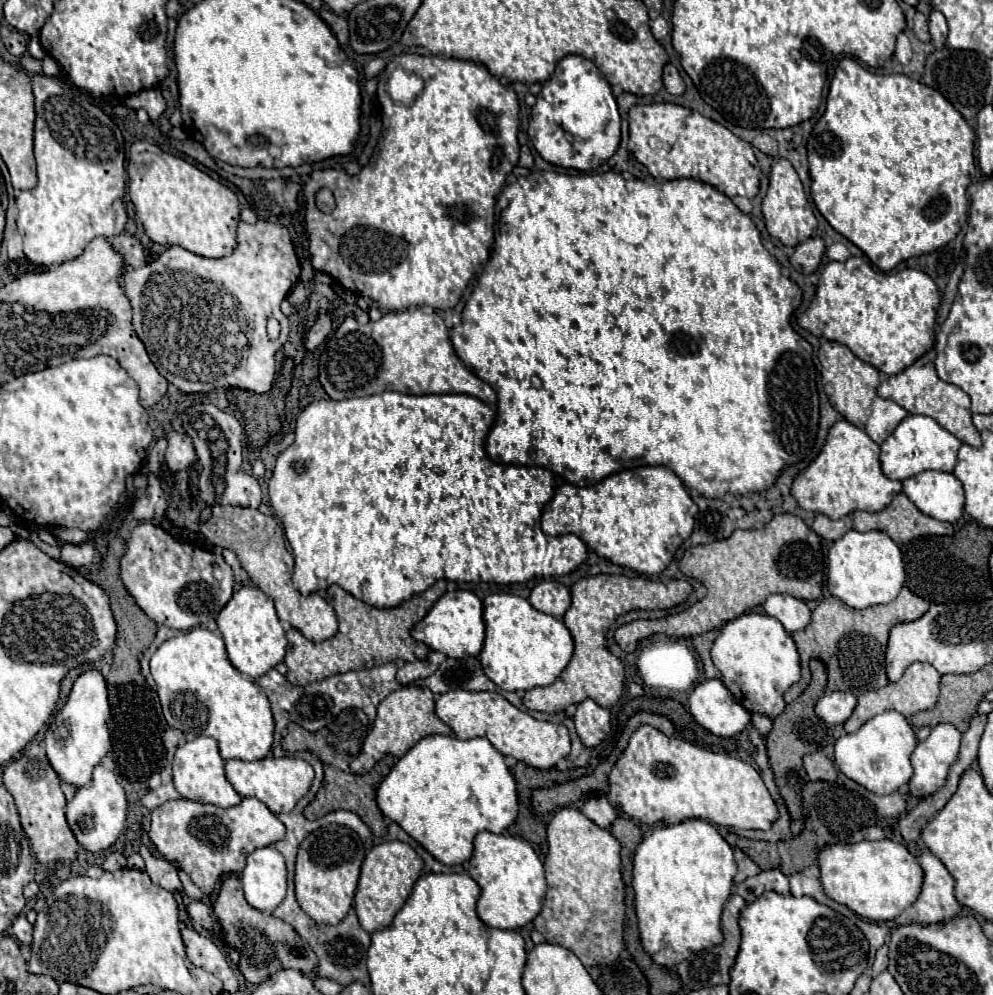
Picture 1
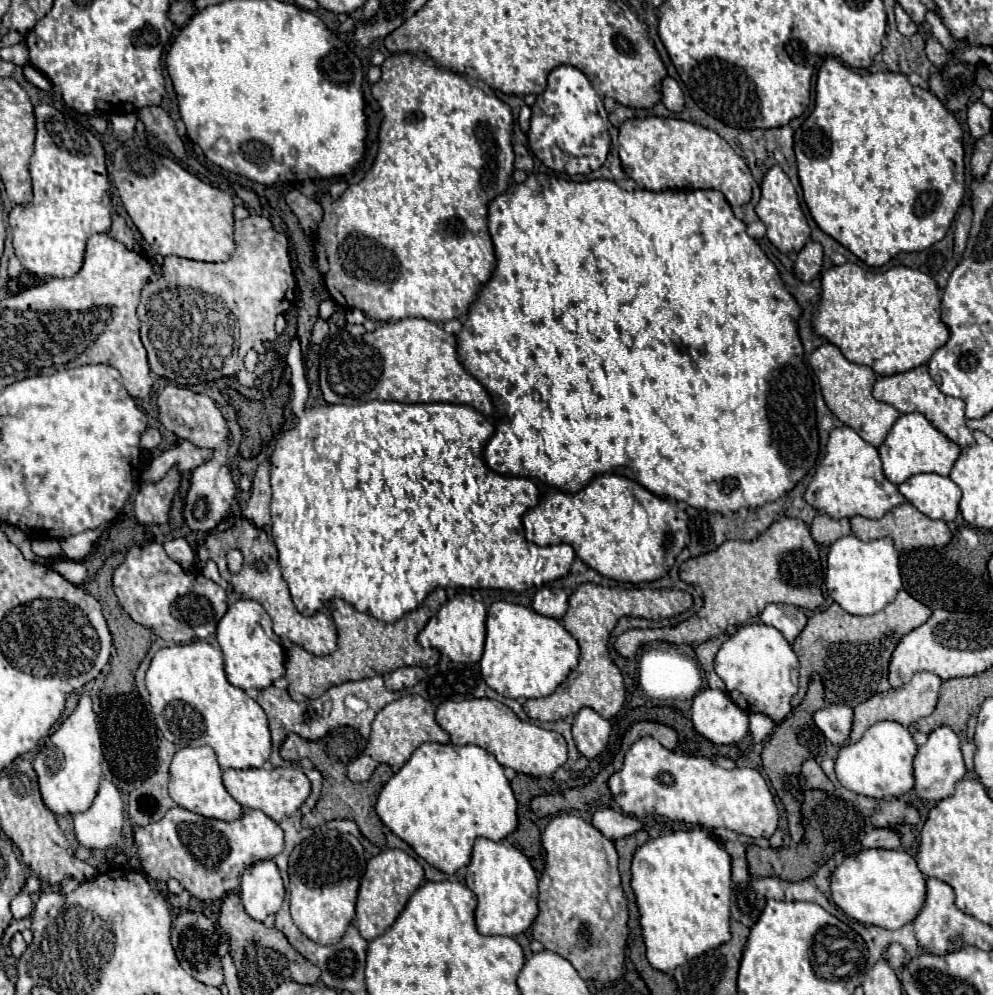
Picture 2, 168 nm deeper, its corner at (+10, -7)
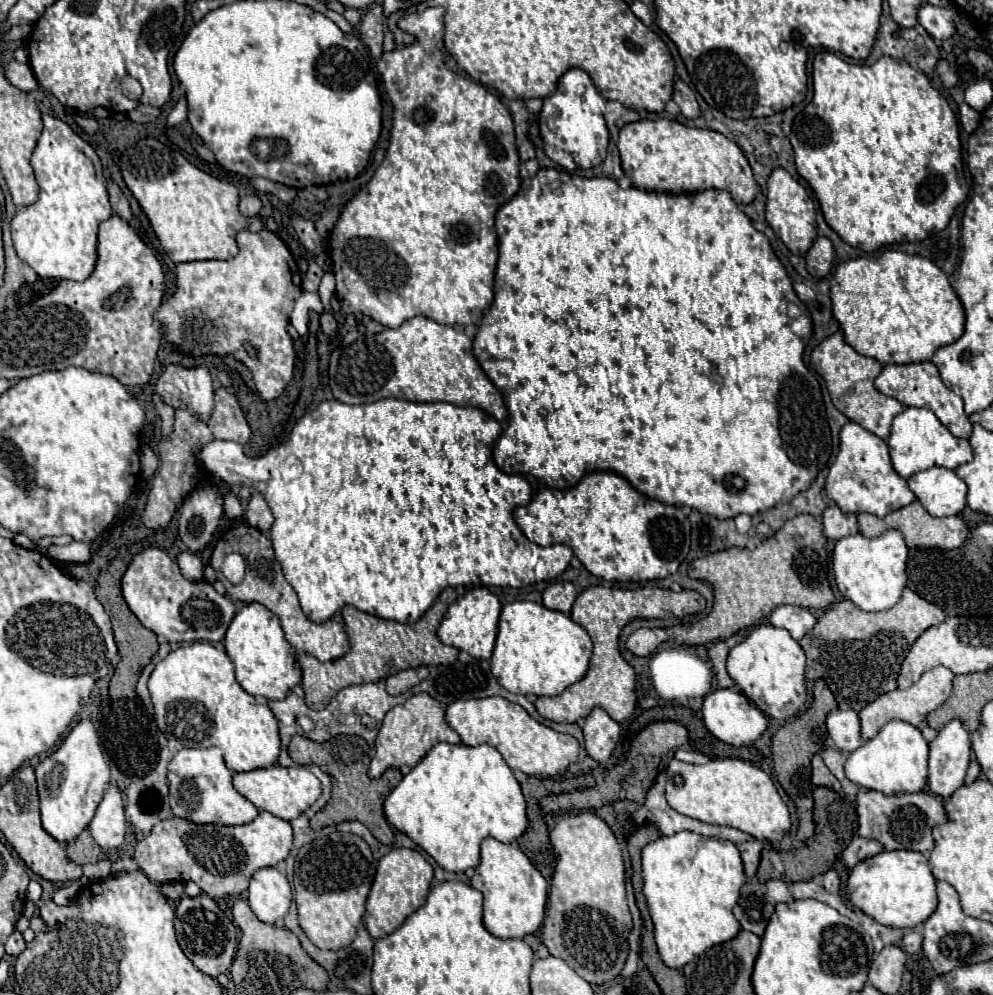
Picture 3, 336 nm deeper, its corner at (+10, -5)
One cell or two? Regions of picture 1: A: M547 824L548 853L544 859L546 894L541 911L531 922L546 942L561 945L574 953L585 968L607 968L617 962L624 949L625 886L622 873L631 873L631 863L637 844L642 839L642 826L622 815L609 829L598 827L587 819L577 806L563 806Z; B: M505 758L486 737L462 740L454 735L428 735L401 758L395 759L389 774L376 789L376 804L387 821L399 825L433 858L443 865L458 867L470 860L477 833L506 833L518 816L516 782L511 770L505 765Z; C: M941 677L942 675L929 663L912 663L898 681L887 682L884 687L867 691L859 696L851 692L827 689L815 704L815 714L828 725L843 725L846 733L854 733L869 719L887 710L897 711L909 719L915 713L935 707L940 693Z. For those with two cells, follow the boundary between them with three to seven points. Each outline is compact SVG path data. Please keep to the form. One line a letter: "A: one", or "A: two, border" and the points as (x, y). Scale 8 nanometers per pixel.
A: two, border (608, 829), (620, 845), (621, 873)
B: one
C: two, border (857, 696), (852, 713), (844, 721), (843, 725)

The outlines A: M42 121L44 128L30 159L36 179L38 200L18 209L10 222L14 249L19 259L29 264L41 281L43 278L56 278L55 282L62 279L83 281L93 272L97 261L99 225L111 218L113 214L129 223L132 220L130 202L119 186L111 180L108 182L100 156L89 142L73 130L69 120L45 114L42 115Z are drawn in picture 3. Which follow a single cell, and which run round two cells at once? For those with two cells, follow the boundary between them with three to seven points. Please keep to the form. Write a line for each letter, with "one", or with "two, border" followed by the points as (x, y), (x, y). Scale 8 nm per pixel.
A: two, border (107, 181), (108, 200), (114, 213)

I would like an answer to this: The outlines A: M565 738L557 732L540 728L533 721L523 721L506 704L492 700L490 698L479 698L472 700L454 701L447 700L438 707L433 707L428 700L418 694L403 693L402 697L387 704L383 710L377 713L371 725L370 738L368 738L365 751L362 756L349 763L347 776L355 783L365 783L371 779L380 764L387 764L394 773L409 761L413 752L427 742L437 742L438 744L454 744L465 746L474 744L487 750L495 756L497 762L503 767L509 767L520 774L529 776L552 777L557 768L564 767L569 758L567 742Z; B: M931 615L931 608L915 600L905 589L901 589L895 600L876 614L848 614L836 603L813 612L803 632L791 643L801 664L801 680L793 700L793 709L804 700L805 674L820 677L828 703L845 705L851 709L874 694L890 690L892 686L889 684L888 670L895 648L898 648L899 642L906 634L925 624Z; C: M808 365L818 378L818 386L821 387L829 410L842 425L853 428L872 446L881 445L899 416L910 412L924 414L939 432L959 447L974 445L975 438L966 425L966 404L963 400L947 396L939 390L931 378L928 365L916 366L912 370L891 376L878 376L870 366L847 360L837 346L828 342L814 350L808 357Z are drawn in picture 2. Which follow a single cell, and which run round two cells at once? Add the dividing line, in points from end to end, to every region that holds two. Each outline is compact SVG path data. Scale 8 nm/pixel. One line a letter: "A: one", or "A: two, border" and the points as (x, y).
A: two, border (436, 707), (435, 721), (449, 735), (450, 742)
B: one
C: two, border (878, 376), (872, 386), (871, 394), (879, 401), (892, 405), (900, 414)

